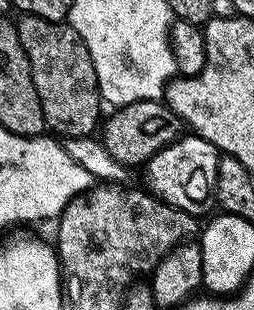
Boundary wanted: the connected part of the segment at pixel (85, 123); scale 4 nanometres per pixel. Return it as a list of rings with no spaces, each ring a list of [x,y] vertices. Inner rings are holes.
[[[22,16],[17,26],[20,46],[24,46],[24,54],[28,54],[32,78],[44,106],[47,129],[58,138],[93,137],[103,119],[104,101],[96,78],[96,66],[92,54],[88,54],[88,46],[84,46],[84,38],[80,38],[69,23],[57,24],[35,16]]]

